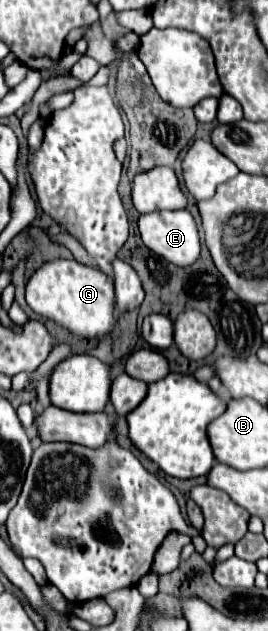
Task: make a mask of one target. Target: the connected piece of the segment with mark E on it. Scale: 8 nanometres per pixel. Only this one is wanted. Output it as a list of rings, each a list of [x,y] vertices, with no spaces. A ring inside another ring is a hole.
[[[175,210],[175,212],[149,212],[139,216],[139,232],[145,246],[153,252],[157,252],[161,258],[177,264],[177,266],[191,266],[201,256],[201,242],[199,242],[199,230],[195,224],[195,218],[187,210]]]

